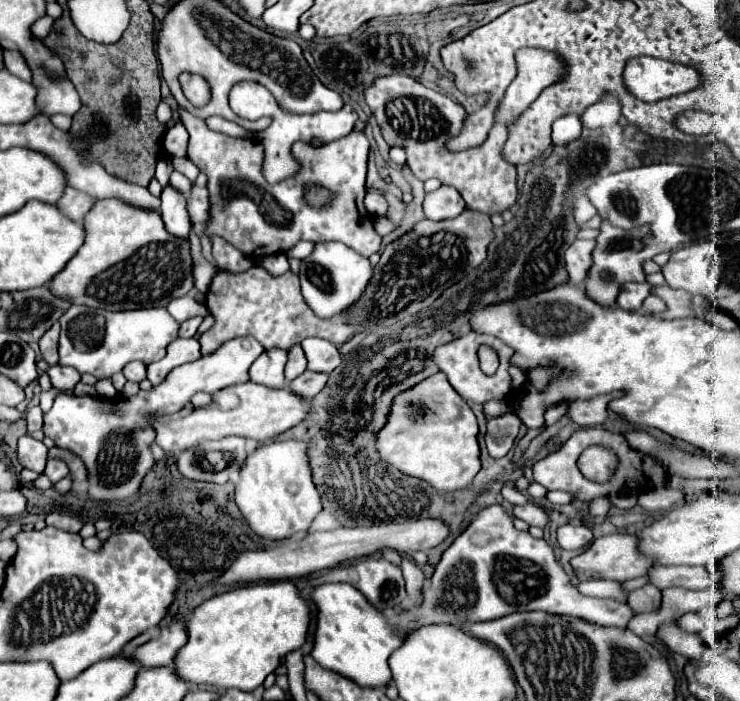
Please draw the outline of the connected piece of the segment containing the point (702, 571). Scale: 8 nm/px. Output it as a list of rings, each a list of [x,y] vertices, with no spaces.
[[[715,565],[707,573],[705,567],[651,567],[649,573],[649,583],[655,585],[657,589],[667,589],[667,587],[683,587],[683,589],[707,589],[711,585],[721,585],[721,567]]]

